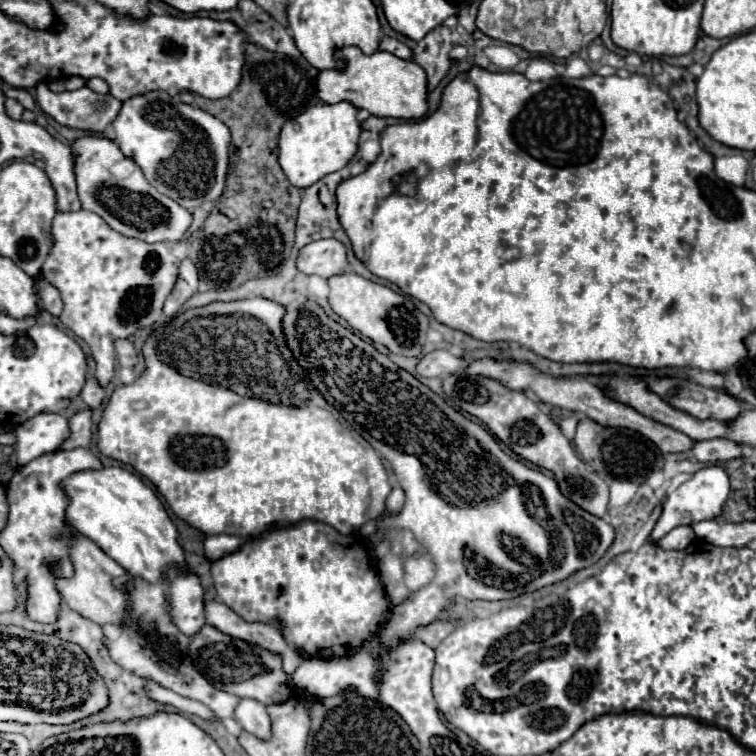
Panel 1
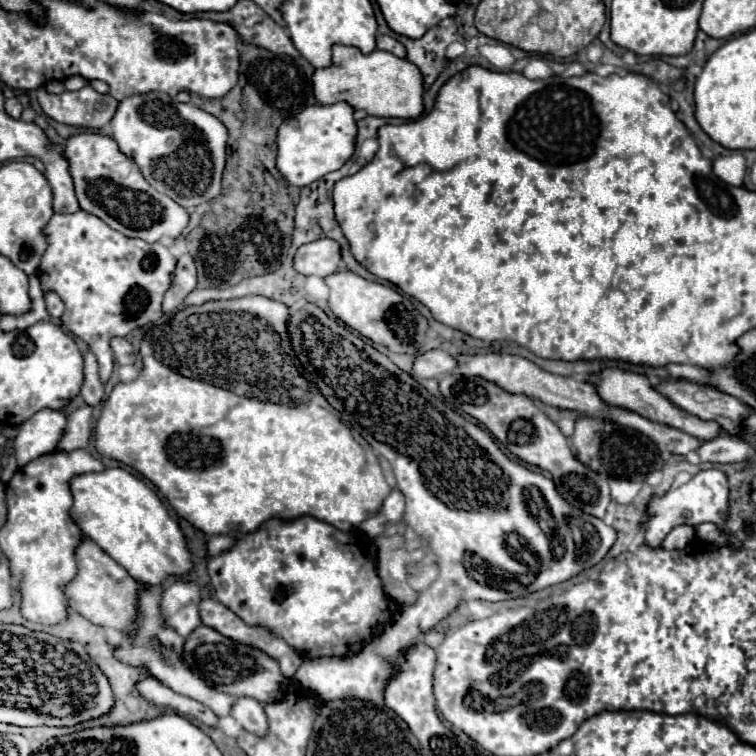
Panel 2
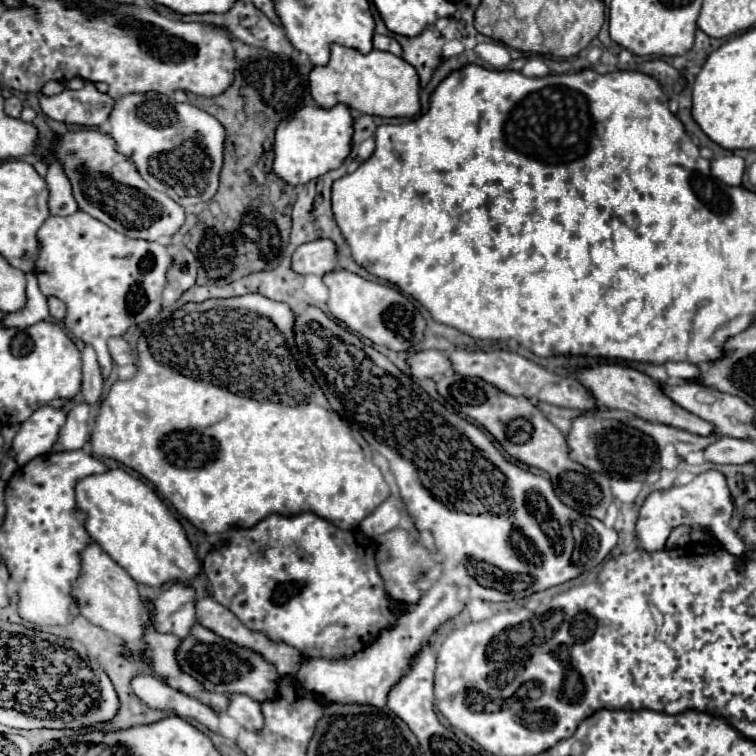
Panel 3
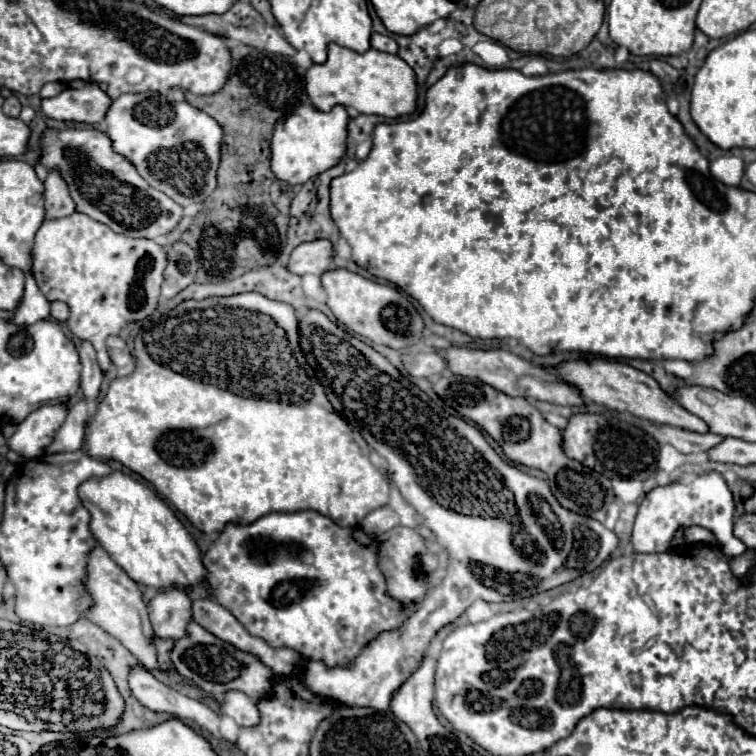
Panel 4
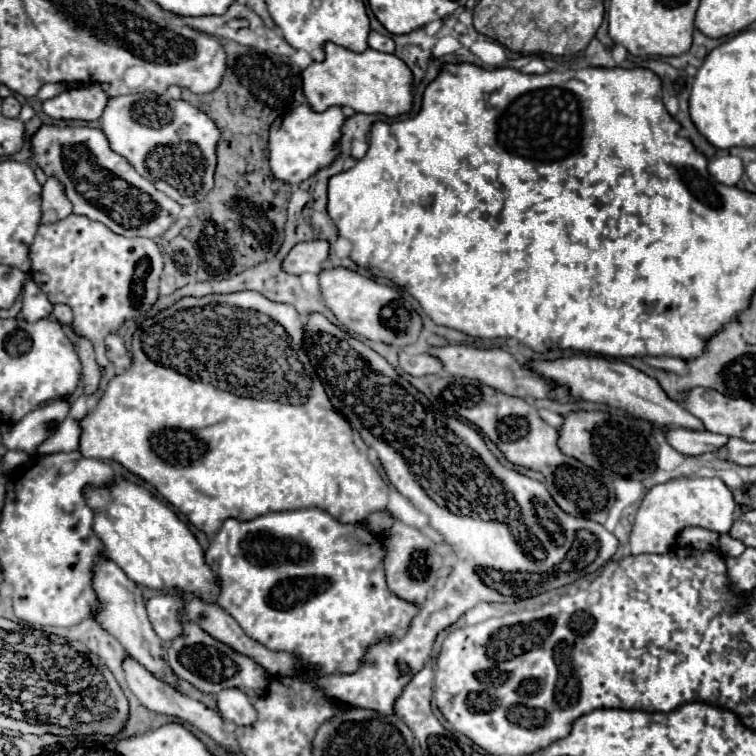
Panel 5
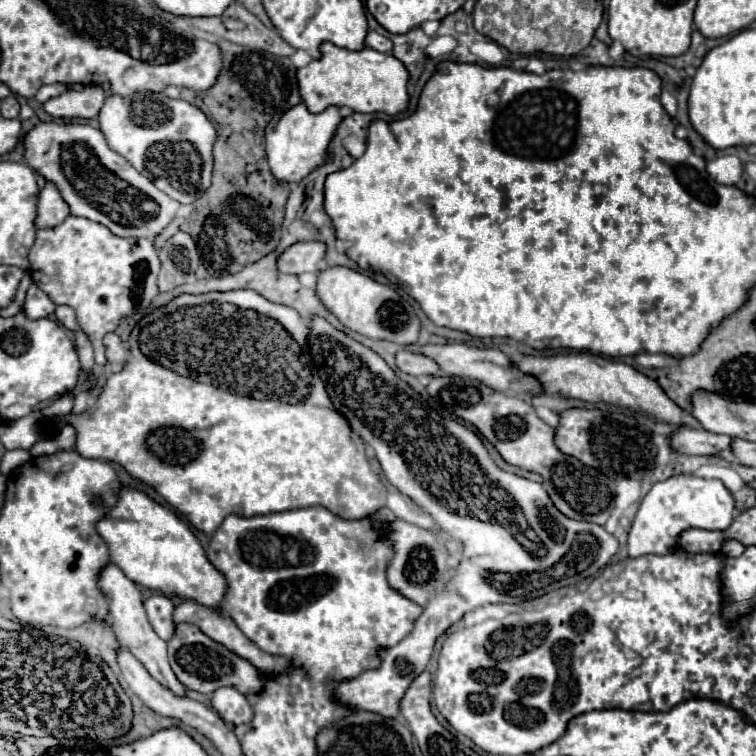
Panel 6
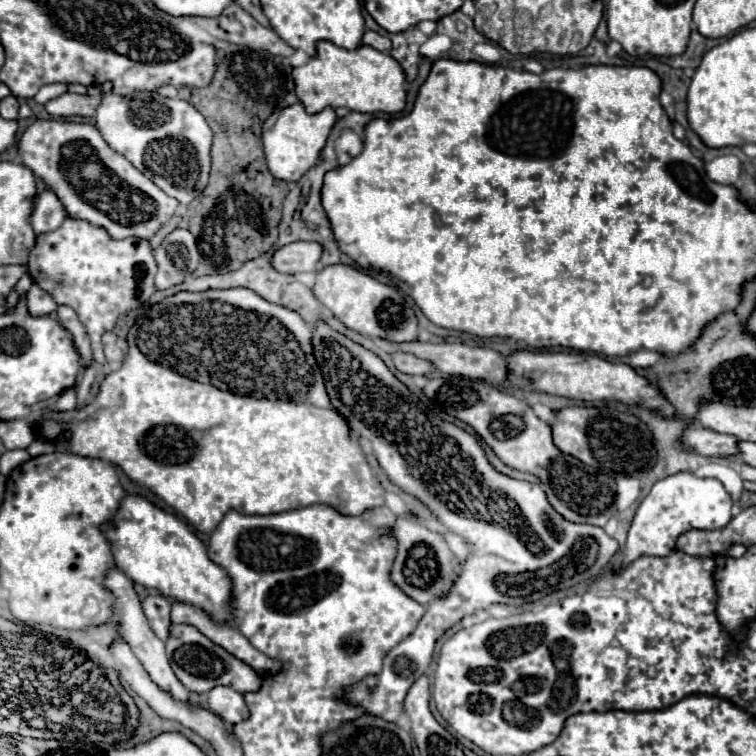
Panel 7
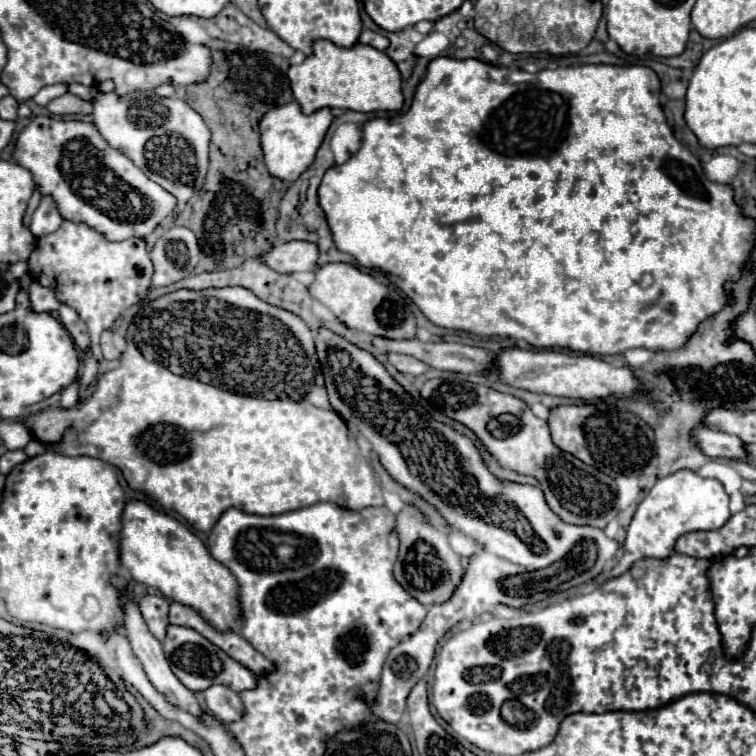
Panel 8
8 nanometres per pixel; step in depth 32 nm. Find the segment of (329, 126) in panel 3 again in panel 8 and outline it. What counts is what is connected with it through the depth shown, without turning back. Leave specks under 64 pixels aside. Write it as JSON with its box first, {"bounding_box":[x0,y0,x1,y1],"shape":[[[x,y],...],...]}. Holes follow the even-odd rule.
{"bounding_box":[258,102,334,182],"shape":[[[288,102],[286,106],[276,106],[274,110],[268,110],[258,126],[260,126],[260,144],[264,152],[264,162],[270,174],[274,178],[294,182],[312,164],[332,118],[334,116],[330,108],[316,110],[314,114],[302,114],[296,102]]]}

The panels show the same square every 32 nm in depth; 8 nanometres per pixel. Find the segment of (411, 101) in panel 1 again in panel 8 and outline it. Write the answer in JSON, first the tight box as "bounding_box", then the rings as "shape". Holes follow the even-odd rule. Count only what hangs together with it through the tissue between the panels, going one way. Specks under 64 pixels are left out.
{"bounding_box":[286,40,402,114],"shape":[[[316,40],[312,54],[302,64],[290,64],[286,70],[290,78],[290,90],[304,114],[312,114],[320,108],[344,108],[356,112],[400,110],[402,86],[396,64],[380,50],[372,46],[356,44],[352,48],[340,48],[330,40]]]}

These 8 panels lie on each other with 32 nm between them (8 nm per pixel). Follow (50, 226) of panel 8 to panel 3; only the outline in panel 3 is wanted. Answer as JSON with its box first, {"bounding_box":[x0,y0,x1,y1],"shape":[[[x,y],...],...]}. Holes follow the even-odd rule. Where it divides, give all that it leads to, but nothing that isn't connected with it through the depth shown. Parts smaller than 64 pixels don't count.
{"bounding_box":[48,164,78,216],"shape":[[[60,164],[48,166],[48,206],[50,216],[68,216],[78,210],[76,200],[72,196],[72,188],[68,178],[64,176],[64,170]]]}

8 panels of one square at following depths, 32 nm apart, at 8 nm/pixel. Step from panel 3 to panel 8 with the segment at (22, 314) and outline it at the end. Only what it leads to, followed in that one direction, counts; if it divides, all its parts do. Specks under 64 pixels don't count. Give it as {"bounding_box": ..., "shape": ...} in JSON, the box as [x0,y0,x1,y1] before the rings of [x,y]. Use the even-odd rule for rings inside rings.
{"bounding_box":[28,282,60,312],"shape":[[[32,282],[28,290],[30,290],[32,310],[36,310],[36,312],[54,312],[54,310],[60,308],[60,302],[58,302],[58,298],[54,298],[54,292],[46,290],[38,282]]]}

